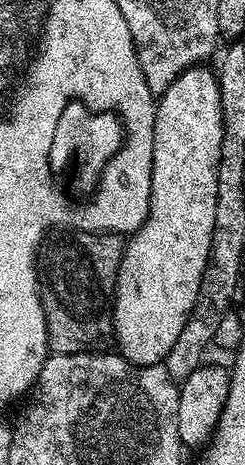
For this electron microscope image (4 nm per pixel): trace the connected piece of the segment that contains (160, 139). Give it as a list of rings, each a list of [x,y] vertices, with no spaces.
[[[202,64],[190,66],[156,102],[150,211],[142,227],[129,235],[125,243],[118,269],[118,287],[114,290],[113,341],[117,353],[138,366],[156,366],[166,359],[172,344],[176,344],[180,332],[184,332],[184,324],[194,313],[200,280],[204,276],[206,261],[210,259],[224,124],[218,80],[215,71],[206,68]]]

